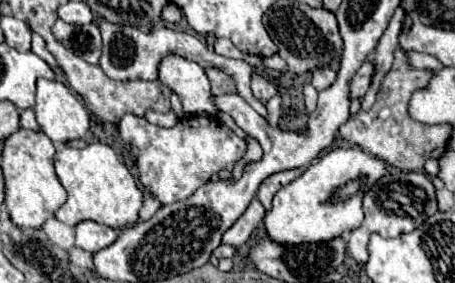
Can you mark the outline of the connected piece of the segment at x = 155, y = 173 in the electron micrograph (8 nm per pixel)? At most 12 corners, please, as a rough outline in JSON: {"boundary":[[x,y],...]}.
{"boundary":[[127,114],[139,180],[161,204],[189,198],[247,150],[215,118],[159,128]]}

